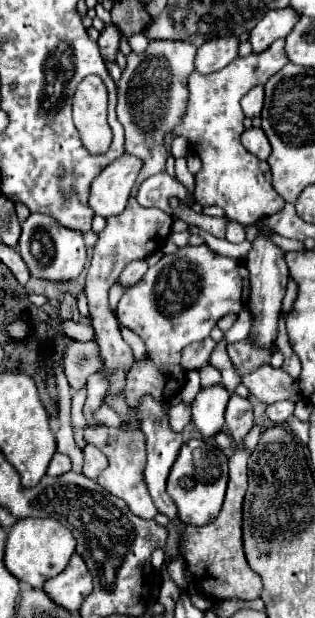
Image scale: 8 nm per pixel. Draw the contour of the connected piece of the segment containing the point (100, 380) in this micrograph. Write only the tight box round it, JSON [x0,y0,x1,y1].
[84,372,110,426]

